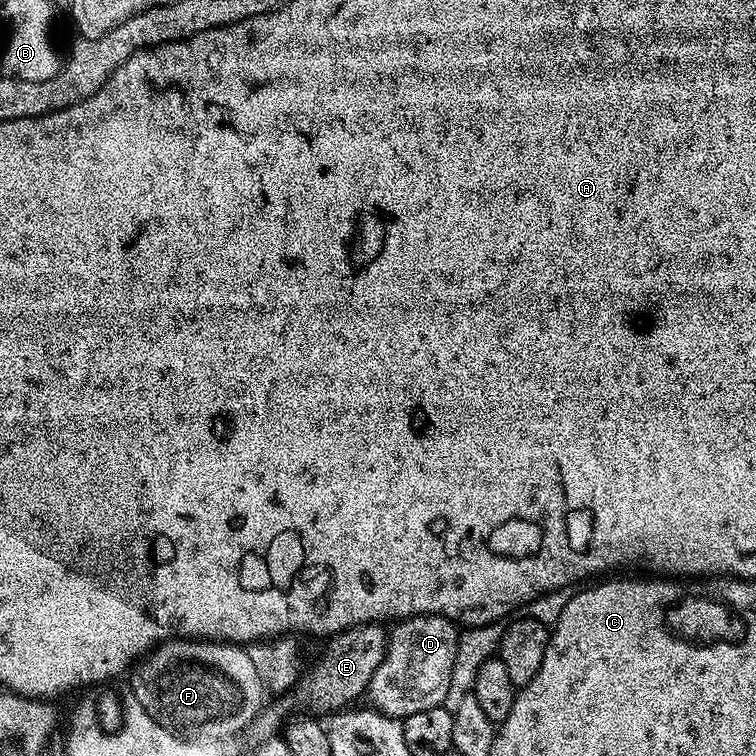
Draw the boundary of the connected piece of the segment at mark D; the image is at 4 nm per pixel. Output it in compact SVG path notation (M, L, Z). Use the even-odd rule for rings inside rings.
M410 616L393 628L396 629L391 629L382 666L374 670L374 678L368 683L366 696L372 699L371 707L397 718L441 707L454 671L461 629L455 620L444 616Z

